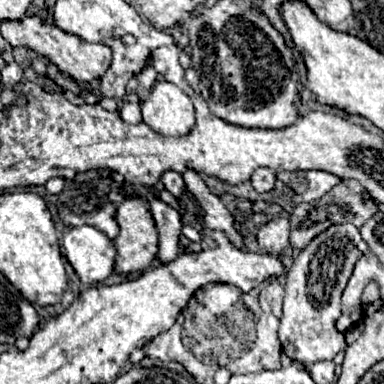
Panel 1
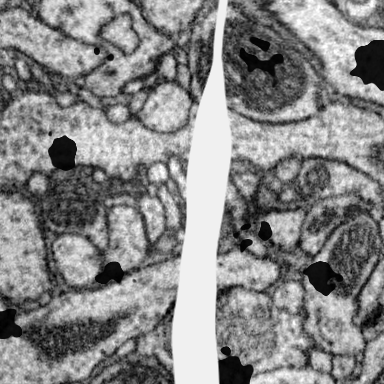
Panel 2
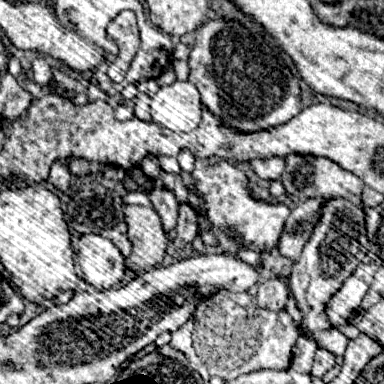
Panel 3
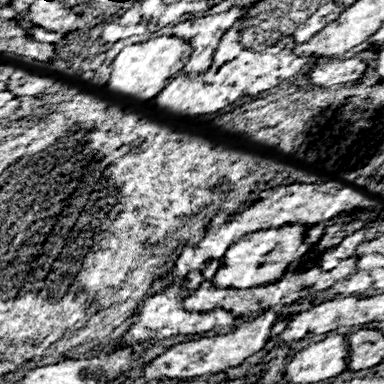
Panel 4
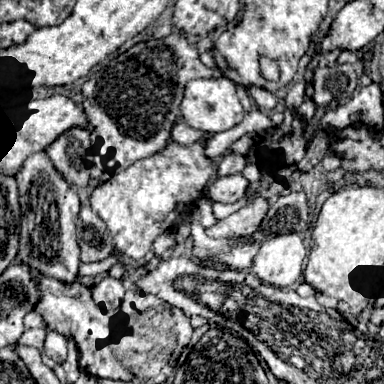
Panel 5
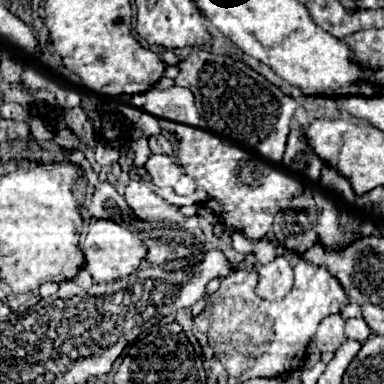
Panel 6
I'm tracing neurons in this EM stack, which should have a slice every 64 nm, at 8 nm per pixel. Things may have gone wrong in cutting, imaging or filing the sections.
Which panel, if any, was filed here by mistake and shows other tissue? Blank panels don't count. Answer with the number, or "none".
4

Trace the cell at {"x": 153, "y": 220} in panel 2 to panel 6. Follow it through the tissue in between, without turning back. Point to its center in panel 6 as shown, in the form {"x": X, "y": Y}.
{"x": 165, "y": 172}

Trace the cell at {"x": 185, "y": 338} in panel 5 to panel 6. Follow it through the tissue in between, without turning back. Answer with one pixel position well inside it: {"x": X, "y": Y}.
{"x": 251, "y": 340}

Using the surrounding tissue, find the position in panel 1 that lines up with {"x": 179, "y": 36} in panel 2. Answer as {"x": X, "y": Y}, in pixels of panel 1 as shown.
{"x": 178, "y": 33}

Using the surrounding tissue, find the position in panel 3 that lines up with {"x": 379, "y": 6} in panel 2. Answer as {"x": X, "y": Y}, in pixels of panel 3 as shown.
{"x": 350, "y": 7}

